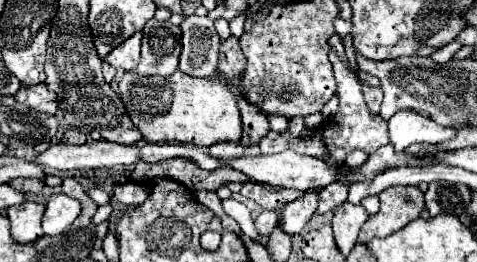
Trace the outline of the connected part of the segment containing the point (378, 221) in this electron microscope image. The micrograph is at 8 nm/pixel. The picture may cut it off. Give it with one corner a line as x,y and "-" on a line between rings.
391,186
379,194
379,200
381,208
363,224
357,238
359,244
367,244
375,236
385,238
401,230
425,208
423,192
417,186

